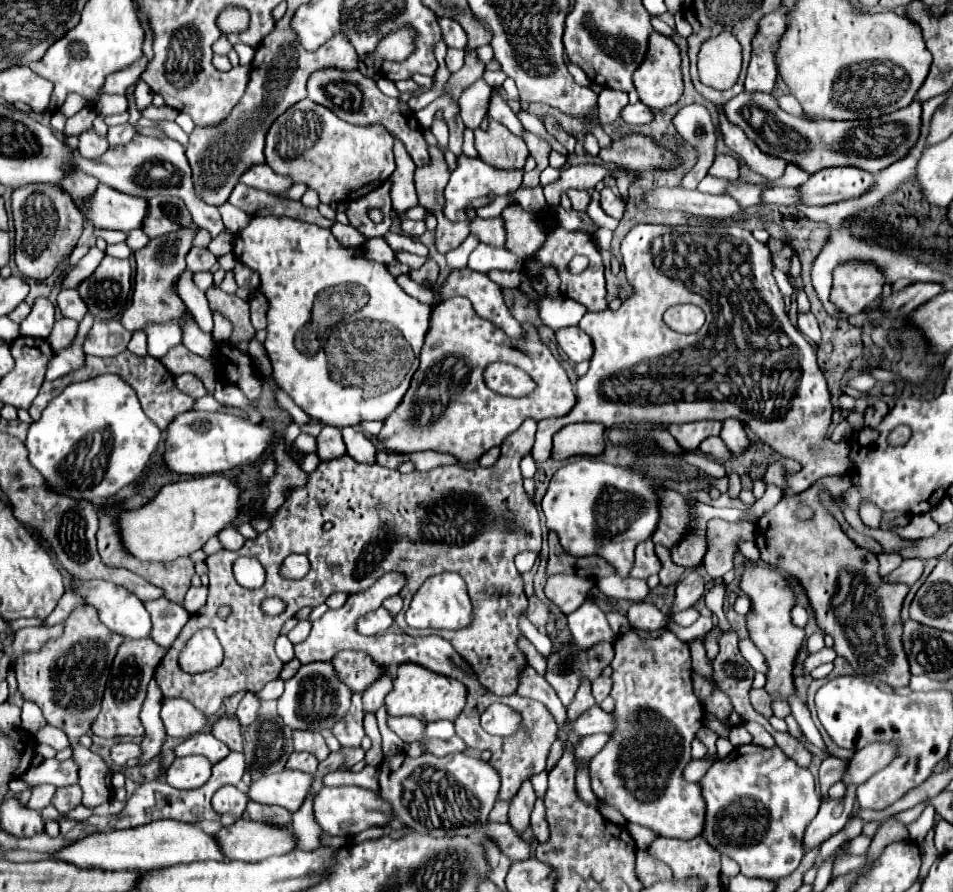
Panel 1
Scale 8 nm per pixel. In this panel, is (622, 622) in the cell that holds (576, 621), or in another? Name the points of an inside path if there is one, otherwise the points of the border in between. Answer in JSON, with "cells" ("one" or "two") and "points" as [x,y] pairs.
{"cells":"two","points":[[605,612],[606,619],[608,620],[608,623],[610,624],[612,631],[617,636]]}

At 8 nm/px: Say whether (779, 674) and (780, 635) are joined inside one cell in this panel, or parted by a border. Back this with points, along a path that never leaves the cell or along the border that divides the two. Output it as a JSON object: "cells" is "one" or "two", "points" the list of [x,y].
{"cells":"one","points":[[781,655]]}

